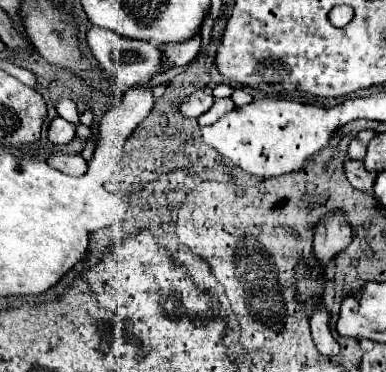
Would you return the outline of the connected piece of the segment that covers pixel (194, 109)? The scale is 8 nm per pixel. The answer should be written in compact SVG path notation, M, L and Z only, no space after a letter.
M197 91L197 93L193 93L193 95L189 95L187 99L181 101L181 111L183 111L183 115L187 115L191 119L197 119L211 105L213 105L213 95L203 93L203 91Z

